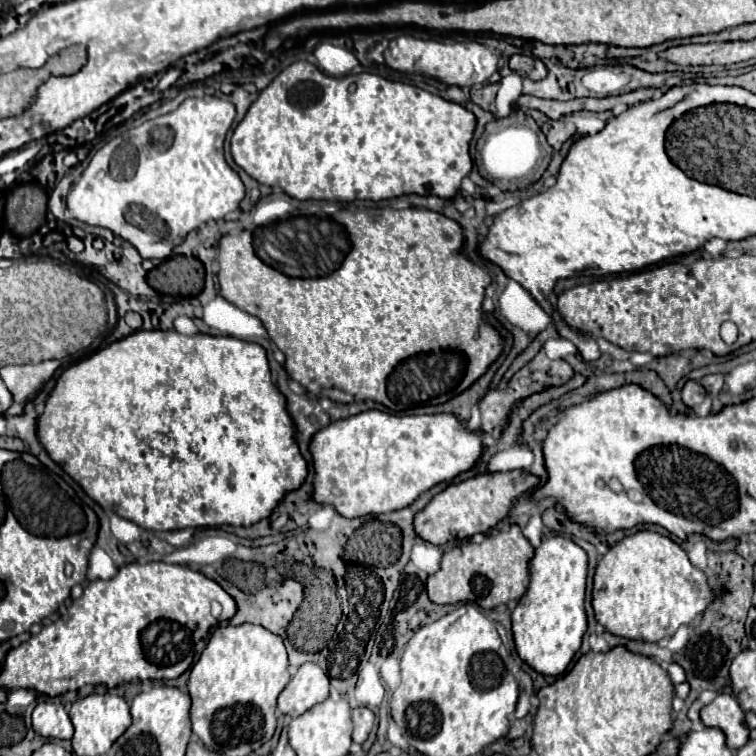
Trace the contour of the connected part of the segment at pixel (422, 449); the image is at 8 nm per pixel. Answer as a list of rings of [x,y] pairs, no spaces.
[[[371,409],[341,421],[333,421],[323,427],[311,441],[315,481],[313,497],[317,503],[335,505],[335,509],[347,517],[363,517],[371,513],[389,513],[411,505],[423,491],[435,487],[441,481],[451,481],[459,473],[473,469],[483,453],[483,431],[471,431],[465,421],[455,413],[439,415],[387,415]]]

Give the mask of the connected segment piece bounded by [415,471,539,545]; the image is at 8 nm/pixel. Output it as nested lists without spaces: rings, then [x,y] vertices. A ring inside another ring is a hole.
[[[505,471],[505,473],[485,473],[465,479],[461,483],[449,485],[445,491],[435,495],[429,505],[417,513],[415,531],[429,543],[443,545],[453,539],[473,537],[477,533],[487,533],[495,523],[505,519],[515,507],[515,503],[539,487],[539,477],[525,471]]]

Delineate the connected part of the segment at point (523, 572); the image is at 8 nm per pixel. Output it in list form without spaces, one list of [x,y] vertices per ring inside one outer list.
[[[519,525],[507,531],[491,533],[481,543],[465,543],[447,551],[437,573],[427,579],[429,599],[437,605],[475,601],[481,609],[493,609],[501,603],[521,599],[529,587],[529,561],[533,557],[531,543],[523,537]]]

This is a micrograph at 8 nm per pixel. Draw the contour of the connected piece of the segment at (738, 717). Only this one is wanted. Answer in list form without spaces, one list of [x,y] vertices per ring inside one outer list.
[[[719,693],[709,705],[701,709],[701,721],[705,727],[719,727],[733,751],[749,741],[745,713],[733,695]]]

